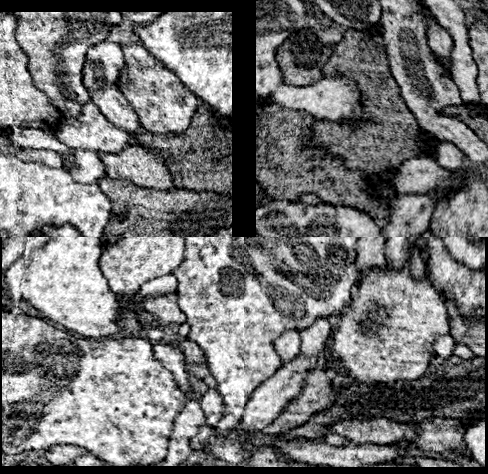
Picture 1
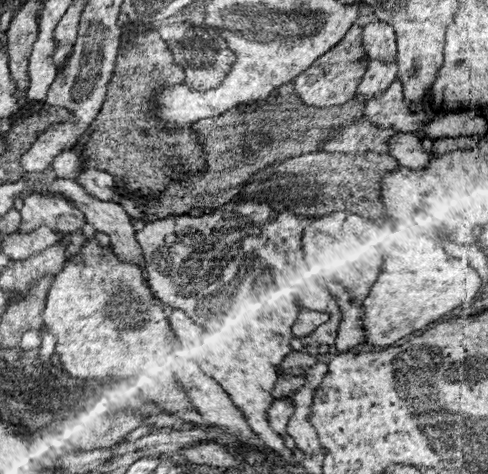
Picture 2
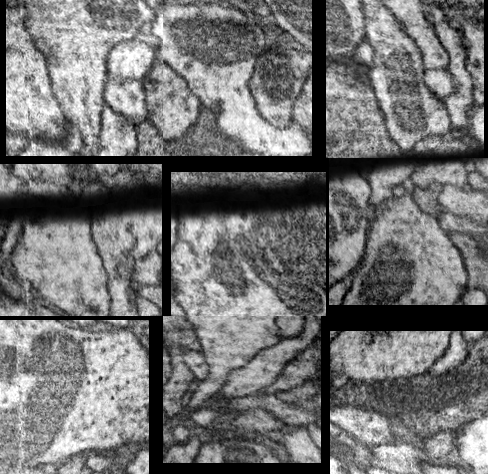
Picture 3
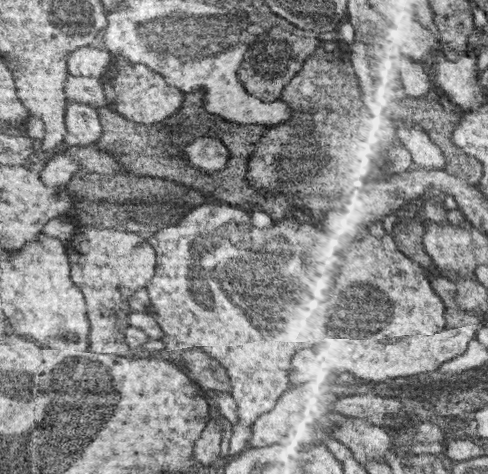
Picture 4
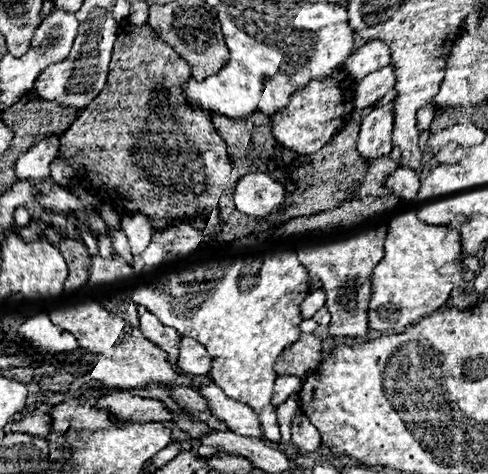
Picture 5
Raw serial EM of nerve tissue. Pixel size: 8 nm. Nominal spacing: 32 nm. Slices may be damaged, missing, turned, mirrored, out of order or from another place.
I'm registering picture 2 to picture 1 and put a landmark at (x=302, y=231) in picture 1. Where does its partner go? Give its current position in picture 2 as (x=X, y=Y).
(x=205, y=238)

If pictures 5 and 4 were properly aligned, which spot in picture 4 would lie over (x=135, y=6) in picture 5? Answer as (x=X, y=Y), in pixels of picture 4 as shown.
(x=332, y=35)

